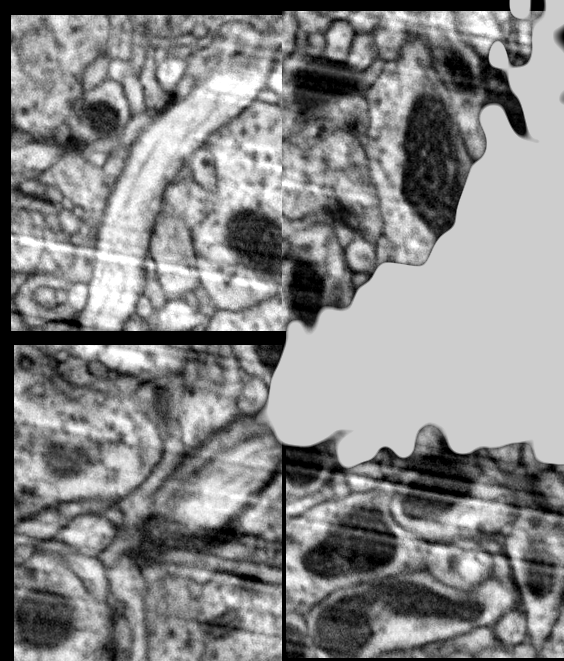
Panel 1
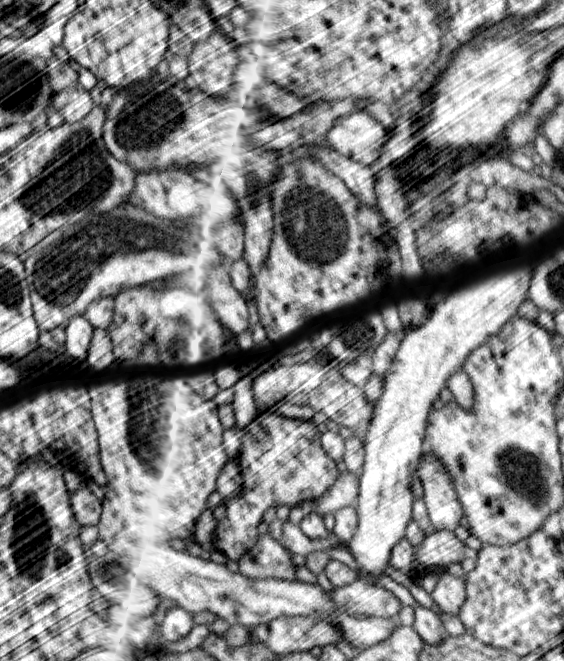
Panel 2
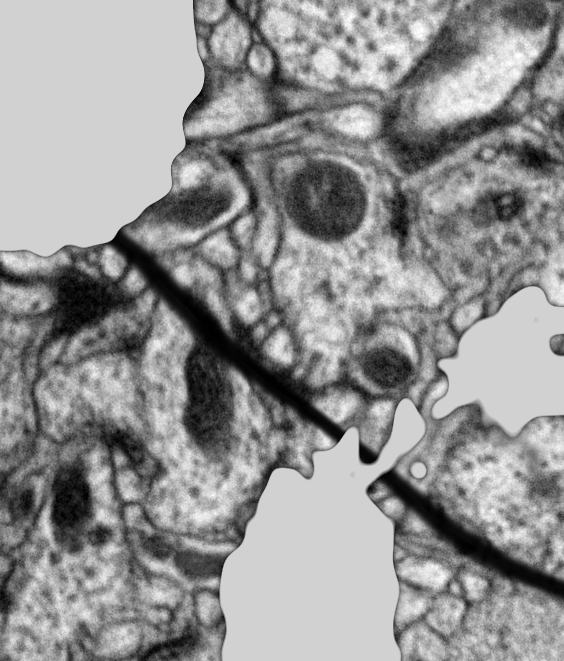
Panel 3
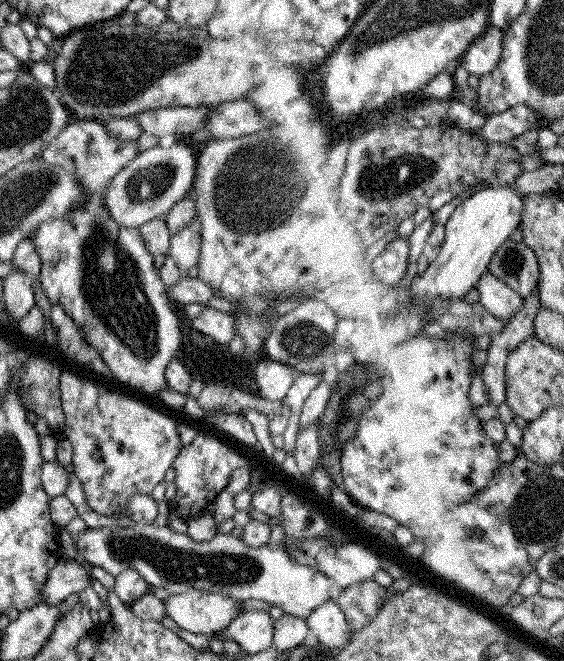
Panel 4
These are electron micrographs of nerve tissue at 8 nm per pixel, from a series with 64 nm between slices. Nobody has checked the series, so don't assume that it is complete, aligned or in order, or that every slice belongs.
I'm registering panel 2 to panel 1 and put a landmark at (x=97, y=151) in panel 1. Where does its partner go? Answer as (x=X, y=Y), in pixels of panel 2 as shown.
(x=358, y=370)

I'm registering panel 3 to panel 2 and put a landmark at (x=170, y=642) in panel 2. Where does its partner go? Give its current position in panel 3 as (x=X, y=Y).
(x=207, y=630)

